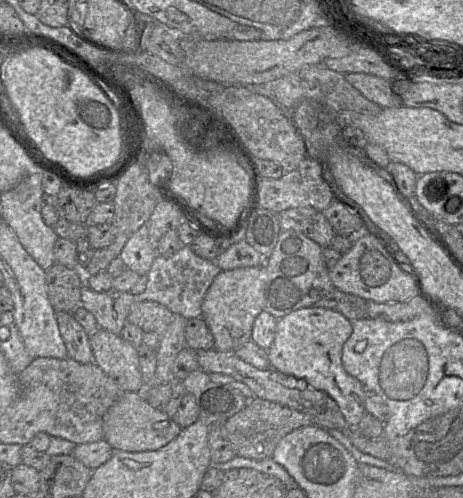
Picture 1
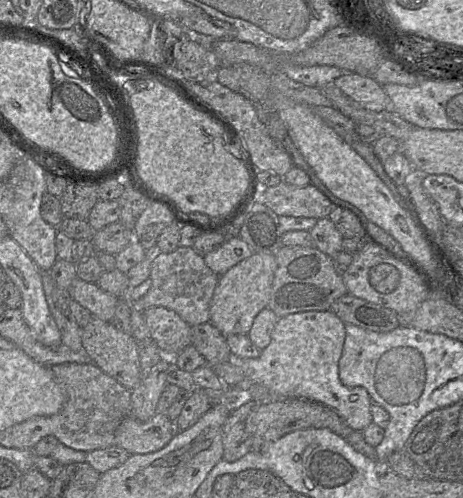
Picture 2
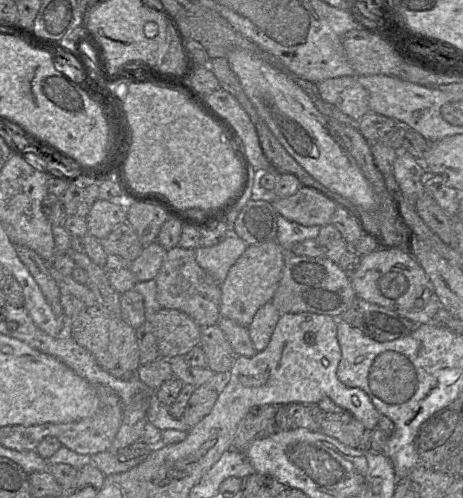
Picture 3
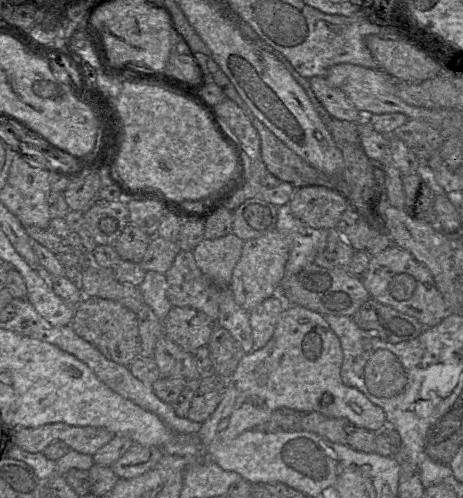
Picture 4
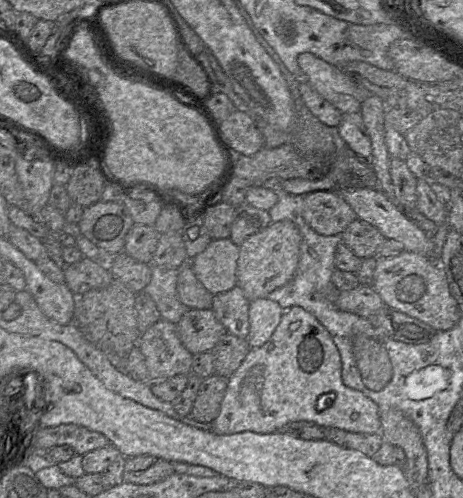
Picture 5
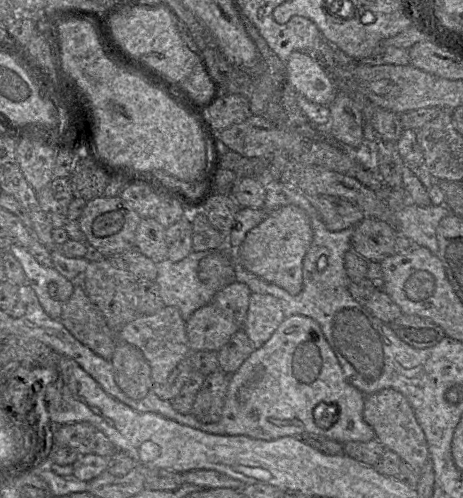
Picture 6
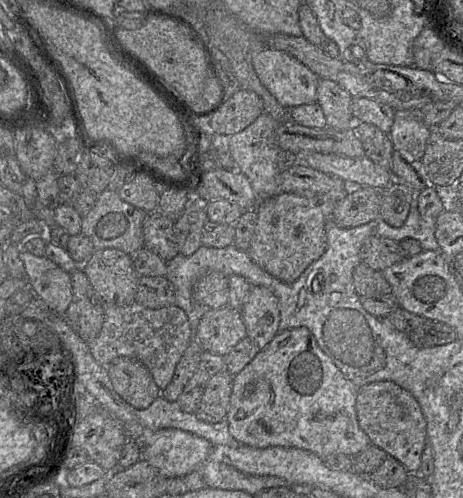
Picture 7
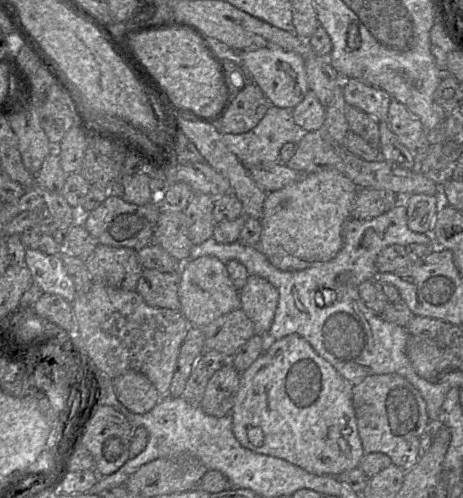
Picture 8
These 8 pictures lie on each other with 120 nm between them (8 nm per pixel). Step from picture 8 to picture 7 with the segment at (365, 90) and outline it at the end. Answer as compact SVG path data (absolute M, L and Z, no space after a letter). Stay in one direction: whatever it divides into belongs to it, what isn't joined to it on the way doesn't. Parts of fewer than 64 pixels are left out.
M353 98L351 110L355 122L364 122L375 125L389 134L394 123L395 110L369 98Z

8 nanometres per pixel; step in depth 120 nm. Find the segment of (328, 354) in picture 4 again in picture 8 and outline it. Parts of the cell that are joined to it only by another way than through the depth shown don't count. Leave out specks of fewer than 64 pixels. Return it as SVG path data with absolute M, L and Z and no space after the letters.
M291 334L267 341L264 352L240 374L230 413L233 434L244 448L255 453L281 458L315 475L337 477L358 467L365 454L357 430L352 388L353 384L318 355L303 337Z

